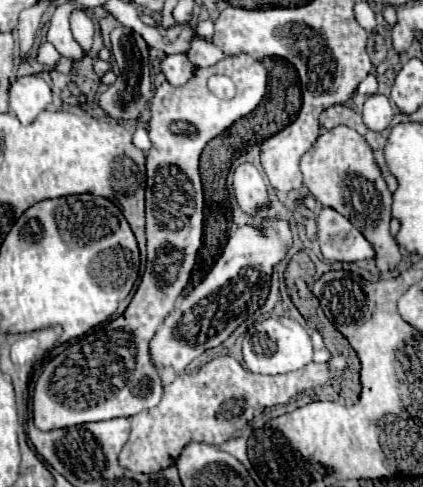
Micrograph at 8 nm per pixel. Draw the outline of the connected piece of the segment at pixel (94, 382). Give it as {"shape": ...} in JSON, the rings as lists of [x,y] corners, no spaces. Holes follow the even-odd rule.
{"shape":[[[236,55],[236,57],[224,57],[212,67],[196,69],[194,77],[188,79],[188,83],[174,87],[168,81],[164,81],[152,99],[150,105],[150,123],[148,133],[152,141],[152,149],[148,153],[146,163],[146,239],[148,239],[148,265],[140,279],[140,285],[126,307],[126,311],[108,321],[106,329],[104,323],[82,335],[80,339],[74,339],[60,355],[56,355],[42,371],[40,379],[34,387],[32,397],[32,413],[34,413],[34,425],[42,431],[52,431],[60,427],[72,427],[82,425],[90,421],[104,421],[114,417],[132,417],[144,409],[156,407],[162,397],[162,381],[160,373],[154,367],[150,359],[150,339],[154,337],[156,329],[164,321],[164,317],[172,311],[176,299],[184,291],[184,287],[190,281],[190,273],[196,265],[198,249],[202,247],[202,229],[204,229],[204,191],[200,171],[198,171],[198,159],[200,159],[204,145],[220,135],[224,129],[228,129],[236,119],[248,115],[264,97],[268,83],[266,67],[250,57],[250,55]],[[212,75],[228,75],[236,83],[236,97],[230,101],[222,101],[208,89],[208,79]]]}

